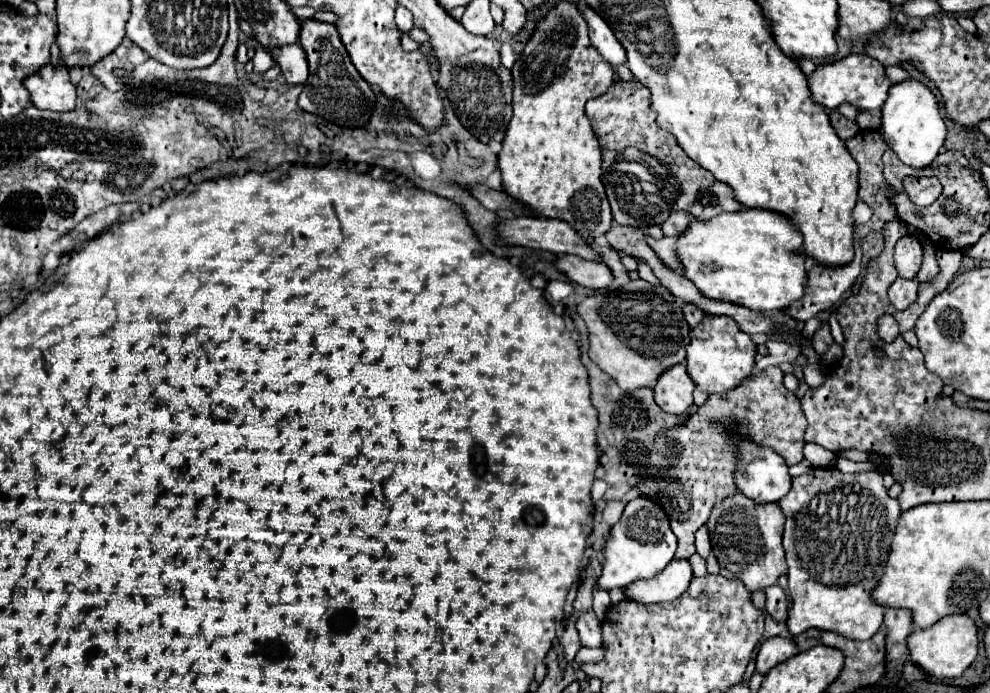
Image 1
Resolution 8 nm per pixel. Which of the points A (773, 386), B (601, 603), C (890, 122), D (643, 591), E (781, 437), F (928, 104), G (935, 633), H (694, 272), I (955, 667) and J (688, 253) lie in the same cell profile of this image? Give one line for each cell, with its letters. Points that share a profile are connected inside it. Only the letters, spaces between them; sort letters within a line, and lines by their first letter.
A E
B
C F
D
G I
H J

